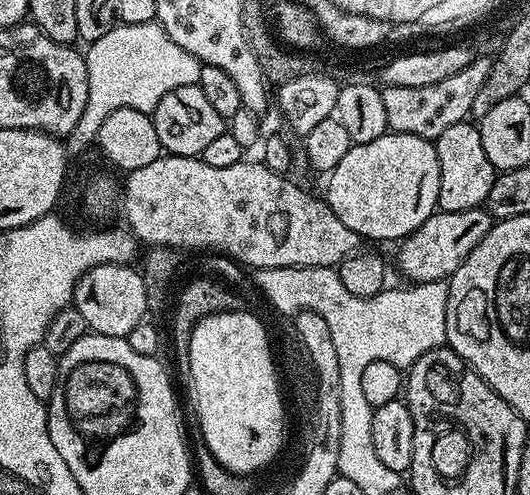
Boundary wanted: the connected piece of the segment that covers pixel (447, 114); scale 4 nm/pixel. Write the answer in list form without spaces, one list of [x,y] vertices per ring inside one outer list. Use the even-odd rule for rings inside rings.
[[[475,57],[468,68],[460,68],[456,76],[448,76],[448,80],[440,80],[440,84],[424,84],[424,88],[382,86],[384,113],[388,116],[389,129],[396,134],[411,134],[436,140],[440,132],[452,128],[452,124],[467,121],[471,117],[472,100],[476,100],[476,92],[480,92],[480,84],[488,80],[490,64],[489,57]]]

